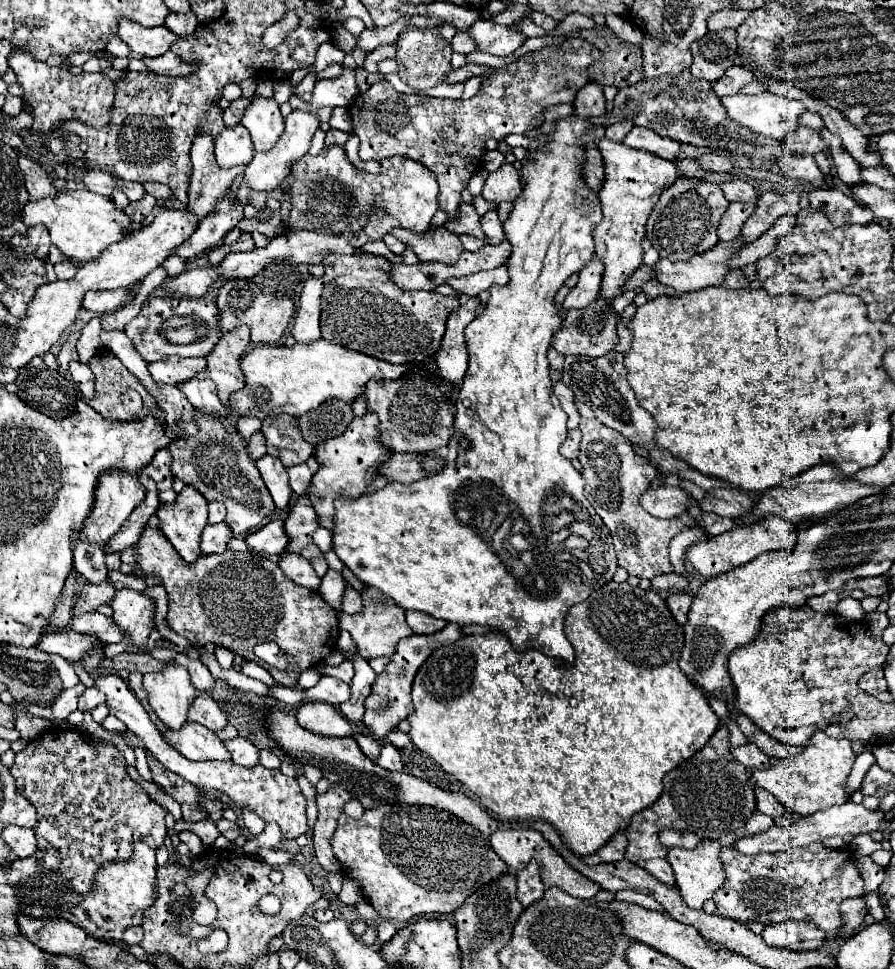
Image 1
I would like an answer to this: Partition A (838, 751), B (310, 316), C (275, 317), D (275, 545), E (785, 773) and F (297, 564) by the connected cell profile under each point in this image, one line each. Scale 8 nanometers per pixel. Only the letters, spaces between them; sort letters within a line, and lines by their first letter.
A E
B
C
D
F

